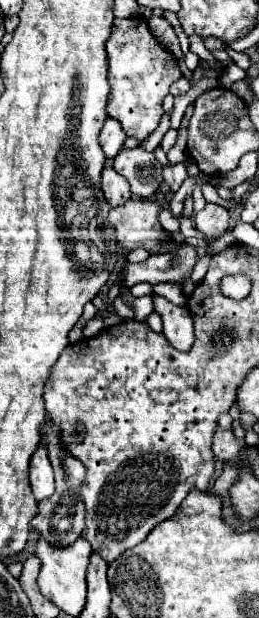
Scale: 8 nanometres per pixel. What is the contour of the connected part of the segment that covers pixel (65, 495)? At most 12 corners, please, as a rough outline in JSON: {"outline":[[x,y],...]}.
{"outline":[[50,416],[42,426],[56,492],[38,502],[32,526],[68,546],[86,528],[80,496],[86,466],[62,446]]}

